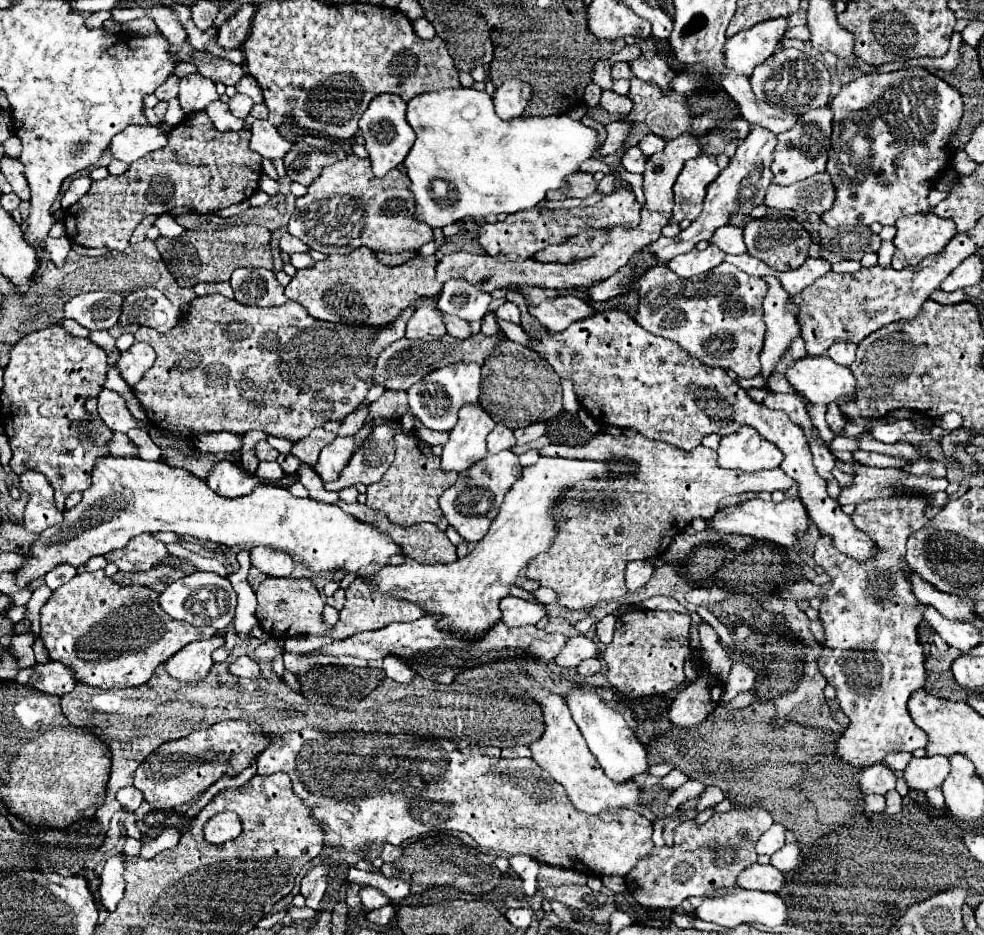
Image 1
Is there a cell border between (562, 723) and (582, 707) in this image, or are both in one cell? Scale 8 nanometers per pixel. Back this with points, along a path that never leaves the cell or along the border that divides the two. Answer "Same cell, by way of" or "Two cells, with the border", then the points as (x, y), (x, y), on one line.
Two cells, with the border (566, 700), (573, 721), (575, 721), (581, 735), (585, 738), (589, 751), (597, 758), (602, 772), (611, 781), (617, 782)

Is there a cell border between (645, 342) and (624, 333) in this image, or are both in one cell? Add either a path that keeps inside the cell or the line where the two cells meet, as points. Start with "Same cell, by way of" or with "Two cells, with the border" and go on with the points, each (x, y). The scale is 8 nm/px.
Same cell, by way of (630, 329)

